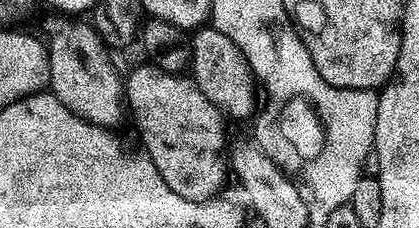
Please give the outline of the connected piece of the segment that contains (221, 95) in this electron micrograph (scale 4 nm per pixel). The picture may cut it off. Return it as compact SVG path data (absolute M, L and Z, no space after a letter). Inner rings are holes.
M212 26L197 29L193 36L194 41L189 41L188 47L194 83L202 91L204 98L211 100L227 117L235 116L238 120L249 121L255 115L260 96L256 91L254 71L246 61L246 55L242 53L240 46L236 46L236 42L232 42L232 38L224 38L224 34L220 34L220 30Z

